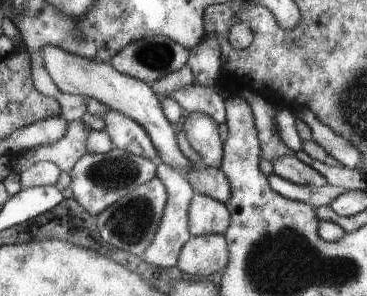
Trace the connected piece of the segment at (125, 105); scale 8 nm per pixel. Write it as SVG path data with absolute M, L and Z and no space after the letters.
M43 46L39 50L39 54L43 58L43 66L45 66L47 74L49 74L59 92L67 95L79 95L84 98L95 98L109 109L113 109L115 112L131 118L133 122L137 122L147 132L155 150L159 152L161 163L171 166L173 170L177 170L184 175L189 168L194 167L178 149L173 126L162 113L160 97L154 94L148 83L119 74L119 72L113 70L110 62L93 62L89 58L79 58L75 54L63 52L61 48Z

